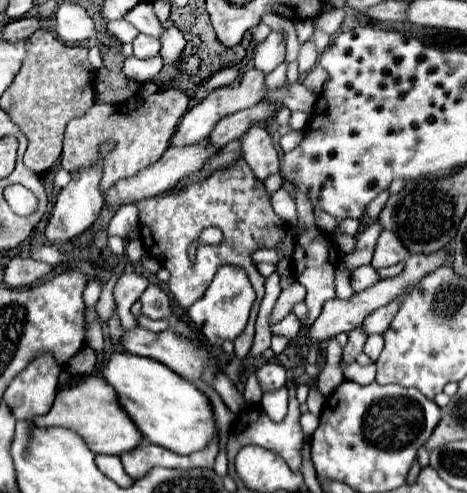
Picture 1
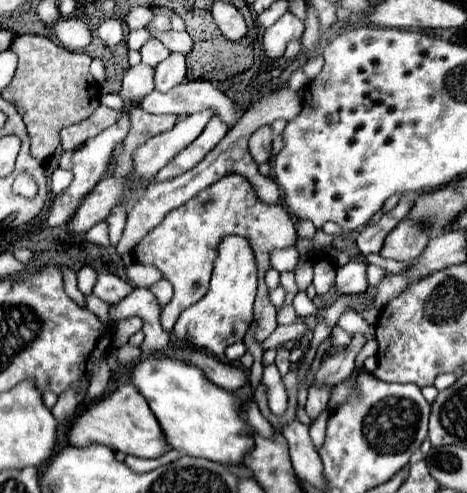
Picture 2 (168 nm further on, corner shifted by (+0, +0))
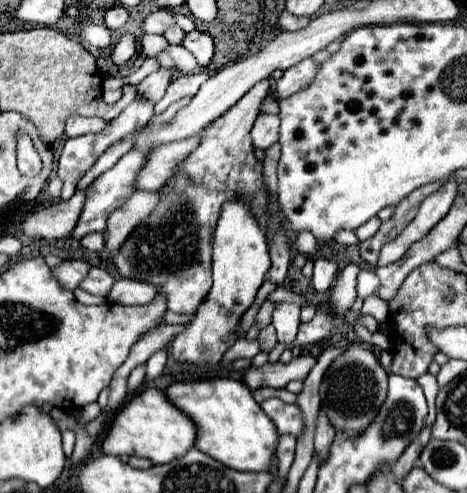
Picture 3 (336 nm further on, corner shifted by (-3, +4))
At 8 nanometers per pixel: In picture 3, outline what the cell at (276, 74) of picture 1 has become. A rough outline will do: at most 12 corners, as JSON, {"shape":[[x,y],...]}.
{"shape":[[291,12],[279,14],[279,24],[285,30],[301,30],[311,18],[293,16]]}

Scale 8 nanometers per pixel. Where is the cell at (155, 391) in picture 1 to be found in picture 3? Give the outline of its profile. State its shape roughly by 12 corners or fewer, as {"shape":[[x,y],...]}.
{"shape":[[233,378],[165,394],[197,426],[195,448],[269,472],[279,432]]}

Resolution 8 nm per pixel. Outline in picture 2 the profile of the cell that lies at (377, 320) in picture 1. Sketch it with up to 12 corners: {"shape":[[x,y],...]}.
{"shape":[[354,334],[344,350],[320,364],[316,384],[338,384],[352,374],[368,338]]}

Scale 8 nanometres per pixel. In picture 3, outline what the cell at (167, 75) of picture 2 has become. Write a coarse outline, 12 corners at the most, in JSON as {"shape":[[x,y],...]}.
{"shape":[[173,70],[149,74],[137,92],[157,104],[163,98]]}

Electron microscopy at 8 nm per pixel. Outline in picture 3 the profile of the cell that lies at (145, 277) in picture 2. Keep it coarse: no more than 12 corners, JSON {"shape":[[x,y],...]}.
{"shape":[[121,278],[107,302],[145,306],[157,290],[147,282]]}

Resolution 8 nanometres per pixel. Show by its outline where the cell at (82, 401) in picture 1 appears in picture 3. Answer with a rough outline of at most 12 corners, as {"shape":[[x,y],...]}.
{"shape":[[147,388],[101,440],[111,456],[167,464],[195,446],[193,420]]}

